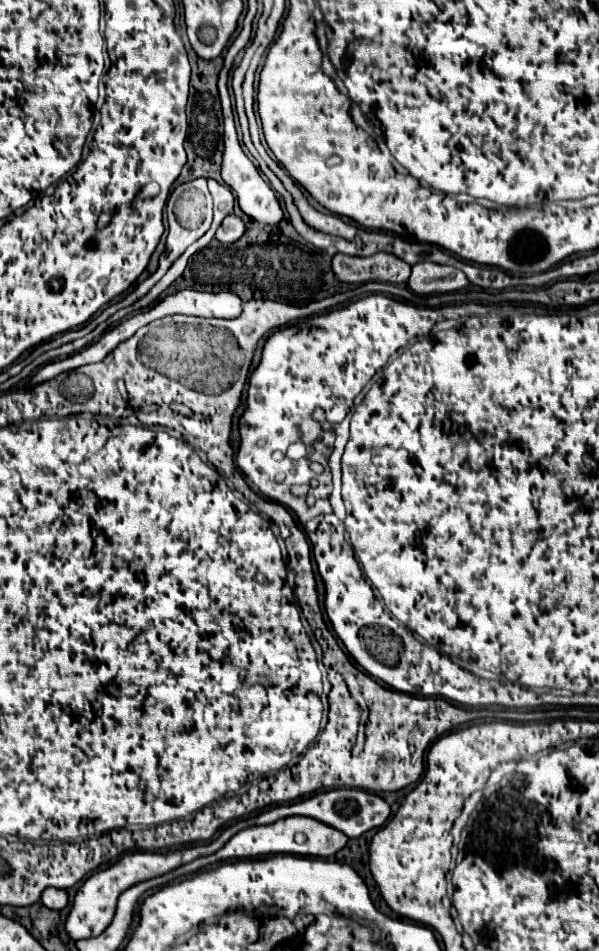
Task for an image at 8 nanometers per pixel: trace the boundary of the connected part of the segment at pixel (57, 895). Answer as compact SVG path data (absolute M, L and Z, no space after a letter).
M46 888L40 896L40 902L50 910L62 910L68 904L68 894L60 888Z

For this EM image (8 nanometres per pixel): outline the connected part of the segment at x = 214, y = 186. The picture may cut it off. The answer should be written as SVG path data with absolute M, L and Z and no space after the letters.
M208 180L208 190L212 194L213 198L213 222L211 228L216 230L222 220L232 214L232 208L234 208L234 196L232 192L228 190L228 186L224 184L218 184L216 180Z

